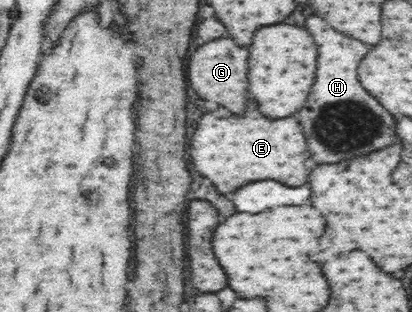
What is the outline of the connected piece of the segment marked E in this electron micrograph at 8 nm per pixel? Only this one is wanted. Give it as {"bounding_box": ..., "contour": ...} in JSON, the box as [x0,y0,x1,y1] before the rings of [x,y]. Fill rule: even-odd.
{"bounding_box":[190,114,308,194],"contour":[[[204,114],[190,140],[190,158],[194,168],[210,178],[222,194],[248,184],[248,180],[282,180],[286,186],[300,186],[308,180],[306,138],[300,122],[290,116],[268,120],[266,116],[216,118]]]}

